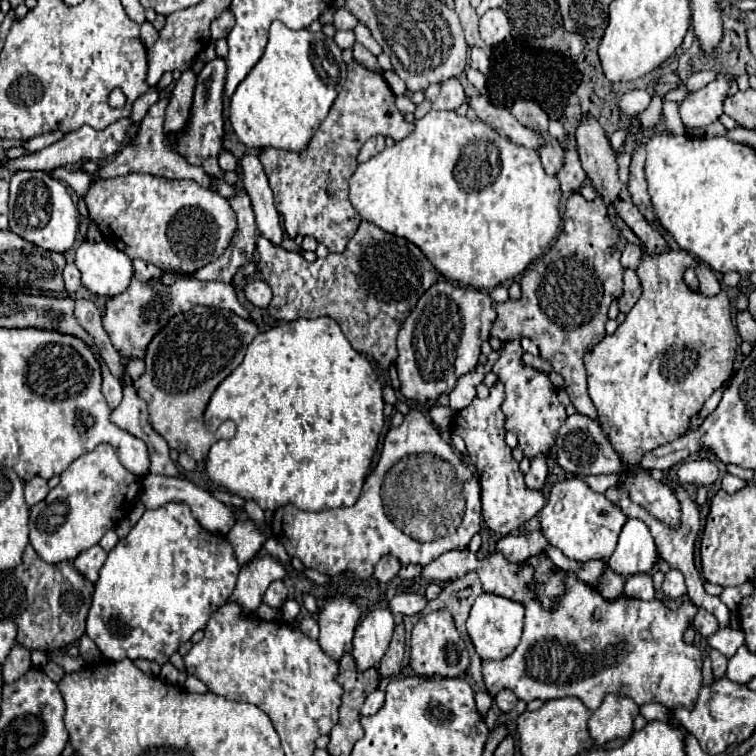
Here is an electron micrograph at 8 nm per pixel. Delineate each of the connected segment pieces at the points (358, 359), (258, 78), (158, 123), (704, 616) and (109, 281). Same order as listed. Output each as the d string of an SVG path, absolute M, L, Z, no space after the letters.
M317 317L317 319L297 319L279 327L271 327L263 333L259 333L247 347L245 359L243 363L215 389L207 409L205 409L205 425L209 431L217 431L219 425L227 419L231 419L237 425L237 433L231 439L221 439L215 445L211 445L209 457L207 457L207 473L211 477L213 483L223 485L225 489L237 493L243 499L255 499L257 505L261 505L261 509L279 509L281 505L295 505L297 509L303 511L327 511L327 509L335 509L335 507L351 507L359 493L361 487L365 483L365 477L369 473L371 467L371 459L375 455L377 449L377 441L383 429L383 393L381 393L381 383L371 367L371 363L367 361L367 357L363 357L361 353L357 353L349 341L345 339L345 335L341 333L339 325L331 319L331 317Z
M273 21L263 57L229 99L229 121L235 135L255 149L305 149L333 107L345 83L345 69L341 49L333 39L309 29L293 31L281 21Z
M161 97L155 105L151 105L149 113L145 115L143 123L139 125L139 133L137 137L131 141L131 145L123 147L117 157L109 163L103 165L103 169L99 171L97 177L93 179L105 179L105 177L117 177L117 175L127 175L127 173L149 173L149 175L157 175L157 177L165 177L165 179L195 179L199 185L211 185L207 173L197 167L191 165L175 147L173 143L169 143L165 131L163 131L163 121L165 121L165 109L169 105L169 97Z
M699 609L697 617L695 617L695 621L693 621L693 627L695 627L695 631L699 631L705 639L719 631L719 623L717 623L717 619L715 619L709 611L705 611L705 609Z
M83 241L75 249L75 265L81 271L83 287L101 297L123 293L133 277L131 259L109 243Z

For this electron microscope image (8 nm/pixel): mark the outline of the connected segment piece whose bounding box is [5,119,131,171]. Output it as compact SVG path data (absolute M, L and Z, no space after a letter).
M121 119L121 121L115 121L113 125L109 125L107 129L93 129L93 127L81 127L79 131L73 131L73 133L67 133L61 141L45 147L43 151L37 151L35 155L29 155L29 157L19 157L19 159L13 159L9 161L5 167L11 169L11 171L19 171L19 169L31 169L31 171L53 171L57 167L63 167L63 165L73 165L73 163L79 163L79 161L87 161L87 159L97 159L97 161L103 161L107 159L109 155L117 153L121 149L121 143L127 135L127 129L129 129L131 121L129 119Z

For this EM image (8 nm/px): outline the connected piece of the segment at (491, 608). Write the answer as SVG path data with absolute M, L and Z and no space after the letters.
M481 593L475 599L471 615L467 619L467 631L479 657L483 661L491 661L491 659L505 659L509 653L513 653L523 635L523 617L525 617L523 603L493 593Z

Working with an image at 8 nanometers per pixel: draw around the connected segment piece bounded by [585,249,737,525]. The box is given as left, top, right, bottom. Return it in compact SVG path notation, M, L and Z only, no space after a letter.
M643 249L641 263L637 267L637 275L643 285L641 299L627 313L625 323L621 323L613 335L605 335L605 339L597 343L591 353L585 355L589 397L597 407L599 425L603 427L619 455L633 465L631 471L635 475L621 487L629 491L635 503L639 503L653 517L669 525L677 525L679 521L677 497L673 497L673 491L667 485L663 485L661 481L653 481L649 471L637 469L635 463L641 459L643 453L653 451L655 447L665 445L685 433L685 429L689 427L689 417L697 413L711 397L711 393L723 383L727 383L727 379L733 375L733 363L737 353L737 327L731 319L731 305L727 293L721 291L715 297L705 297L701 293L691 291L683 281L685 269L695 265L697 261L681 249L669 249L659 255L651 255Z

